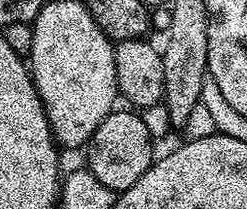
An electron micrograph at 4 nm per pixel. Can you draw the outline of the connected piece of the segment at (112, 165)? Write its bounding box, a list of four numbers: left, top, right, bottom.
[86,108,154,191]

